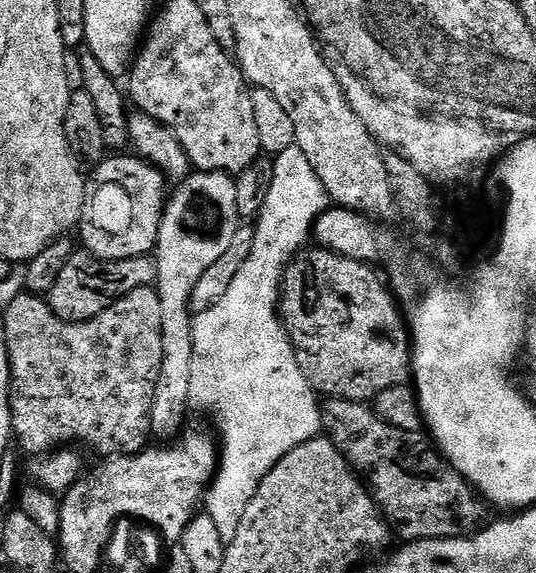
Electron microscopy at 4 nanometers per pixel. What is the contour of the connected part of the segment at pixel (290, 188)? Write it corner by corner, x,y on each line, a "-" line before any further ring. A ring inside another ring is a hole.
297,146
273,157
273,162
272,186
253,225
252,254
248,254
244,266
240,266
240,274
232,278
228,294
224,294
224,298
220,298
216,306
197,313
192,326
194,353
190,398
214,419
219,432
217,435
220,437
218,471
214,473
214,479
206,489
204,512
212,518
212,522
216,522
216,530
225,545
236,538
236,530
240,530
240,518
244,518
248,502
252,502
256,490
280,462
280,458
296,450
296,446
315,439
323,431
319,393
315,392
308,378
304,378
296,362
294,347
290,344
290,338
280,319
280,289
286,265
299,250
307,247
315,220
328,207
328,197
320,178
316,178
316,170
308,166
308,158
304,158

